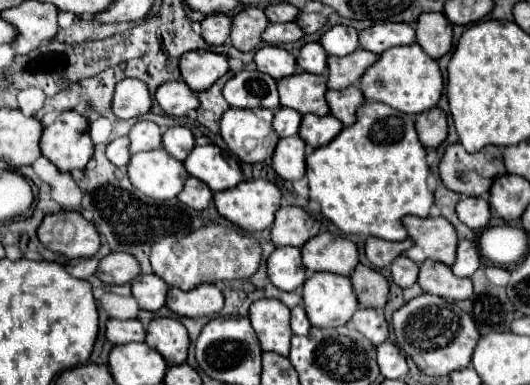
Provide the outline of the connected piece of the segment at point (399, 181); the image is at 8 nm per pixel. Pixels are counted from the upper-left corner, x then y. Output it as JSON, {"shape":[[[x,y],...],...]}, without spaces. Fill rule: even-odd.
{"shape":[[[368,101],[364,105],[366,107],[358,111],[358,121],[354,125],[344,127],[336,139],[332,139],[324,147],[318,147],[306,157],[310,199],[316,199],[322,207],[322,215],[346,235],[356,233],[380,237],[386,241],[404,241],[406,229],[402,225],[402,217],[428,217],[430,207],[434,205],[434,193],[426,185],[426,177],[430,173],[430,167],[426,163],[426,149],[418,139],[412,115],[400,113],[384,103]]]}

